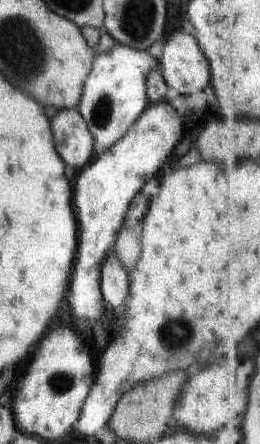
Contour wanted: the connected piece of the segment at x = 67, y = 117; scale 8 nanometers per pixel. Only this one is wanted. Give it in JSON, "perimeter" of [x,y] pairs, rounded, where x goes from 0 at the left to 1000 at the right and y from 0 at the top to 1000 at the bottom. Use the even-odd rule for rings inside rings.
{"perimeter":[[[292,245],[227,250],[196,273],[196,286],[212,304],[212,336],[258,372],[308,385],[362,360],[365,318]]]}

